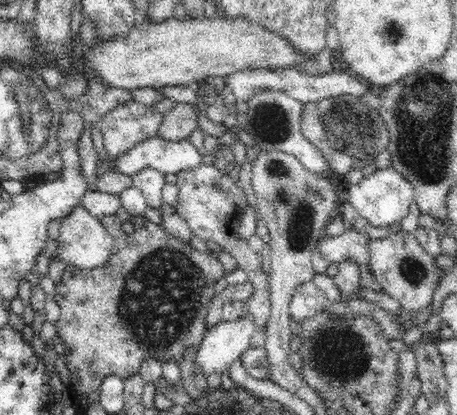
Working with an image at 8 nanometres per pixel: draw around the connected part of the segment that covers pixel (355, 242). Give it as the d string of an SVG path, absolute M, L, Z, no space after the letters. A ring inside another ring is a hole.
M346 229L337 237L321 237L312 251L312 266L316 273L324 273L331 263L339 263L346 258L359 264L368 261L367 233Z

